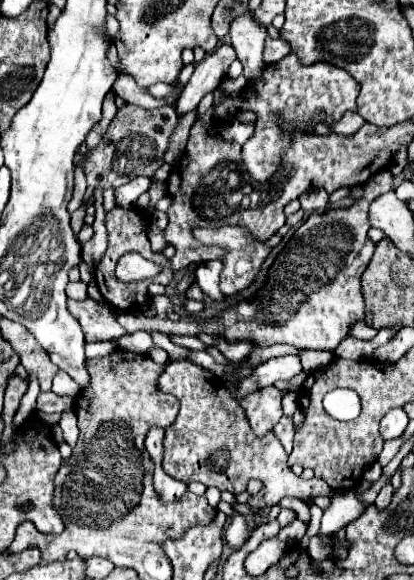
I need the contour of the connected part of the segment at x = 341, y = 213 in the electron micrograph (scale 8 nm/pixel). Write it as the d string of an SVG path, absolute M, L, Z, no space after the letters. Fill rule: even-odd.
M386 169L376 173L364 185L364 195L350 207L332 209L324 213L312 213L294 237L286 243L282 253L276 257L268 283L258 293L256 301L242 301L230 311L224 311L220 319L208 319L206 323L196 317L184 317L170 321L162 317L144 317L136 311L118 313L118 323L128 331L162 331L162 333L212 333L224 335L228 341L250 339L258 347L272 343L286 343L304 349L328 349L334 351L342 339L348 337L350 327L364 319L364 297L360 291L360 277L368 267L376 245L368 239L368 207L386 191L392 191L394 175Z

